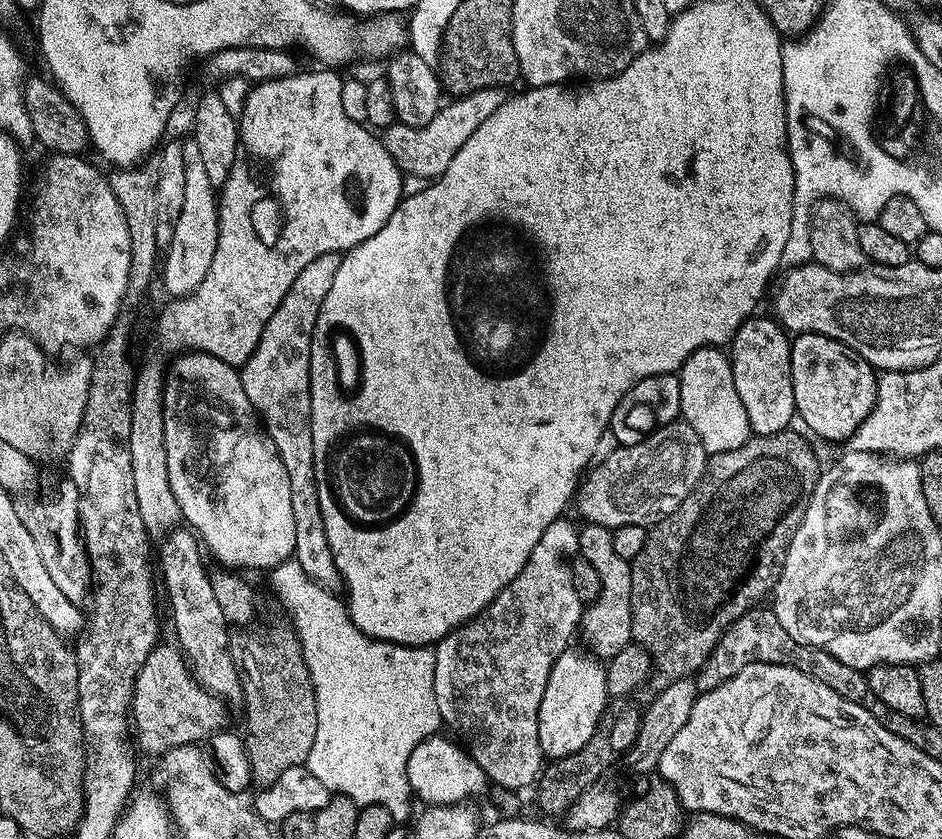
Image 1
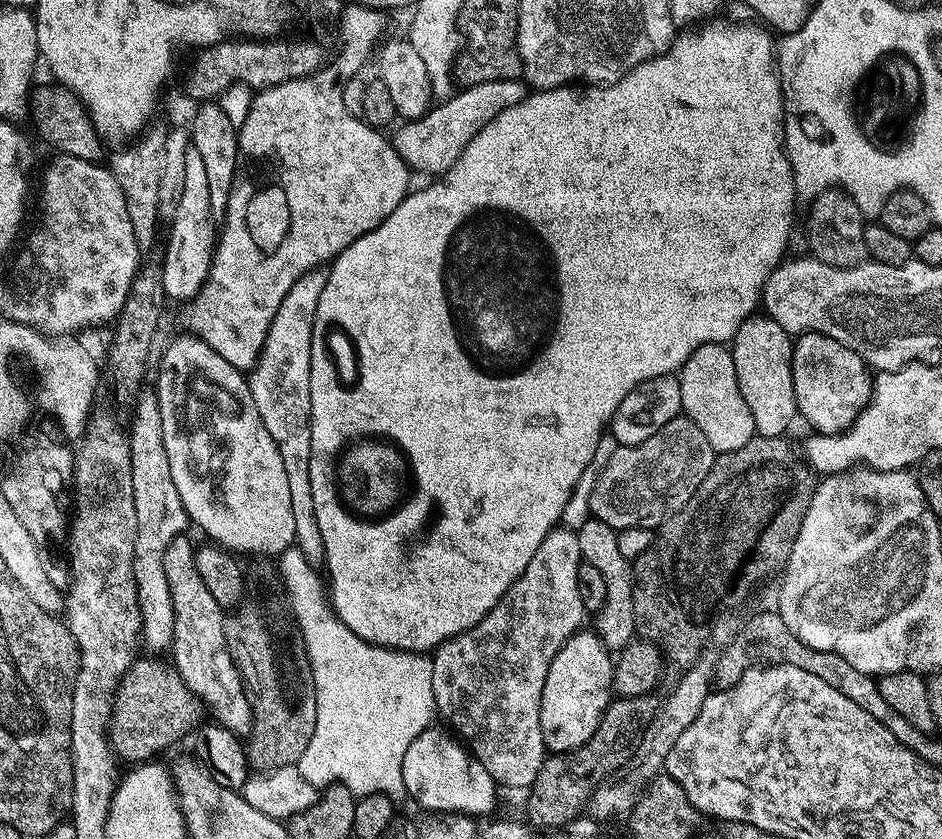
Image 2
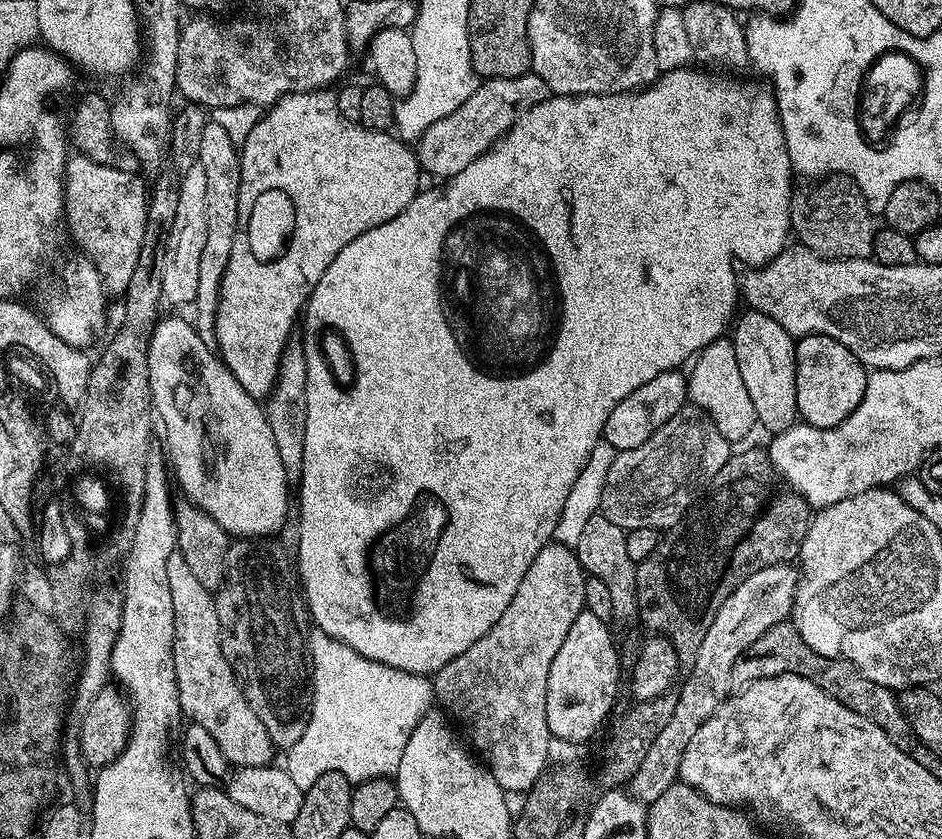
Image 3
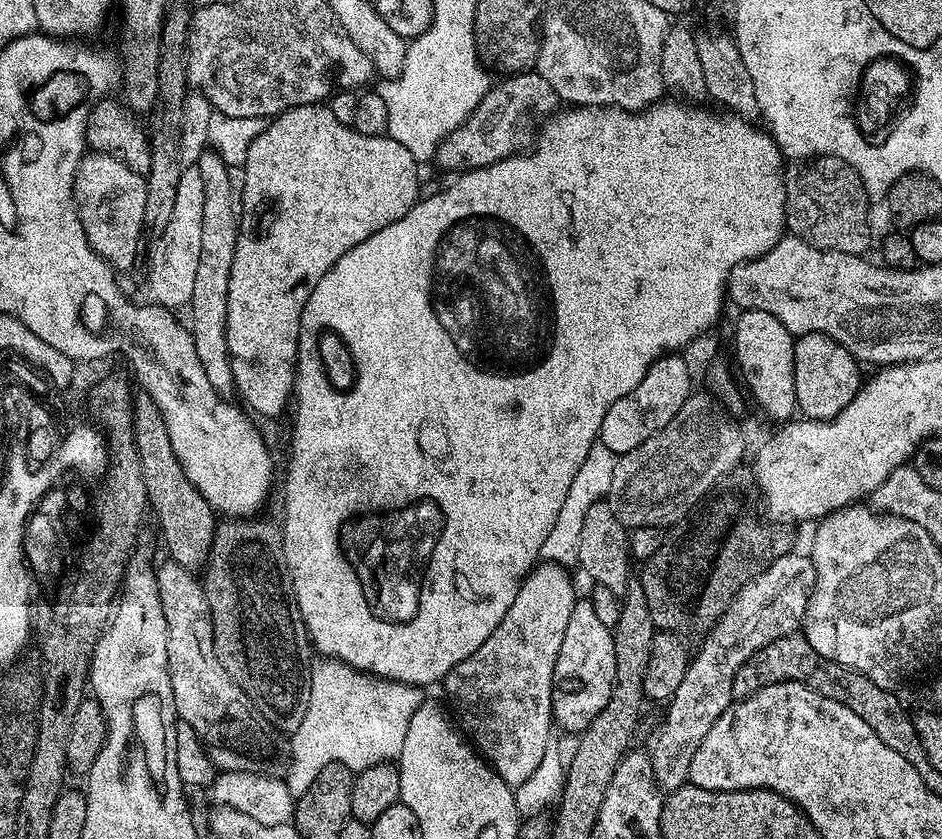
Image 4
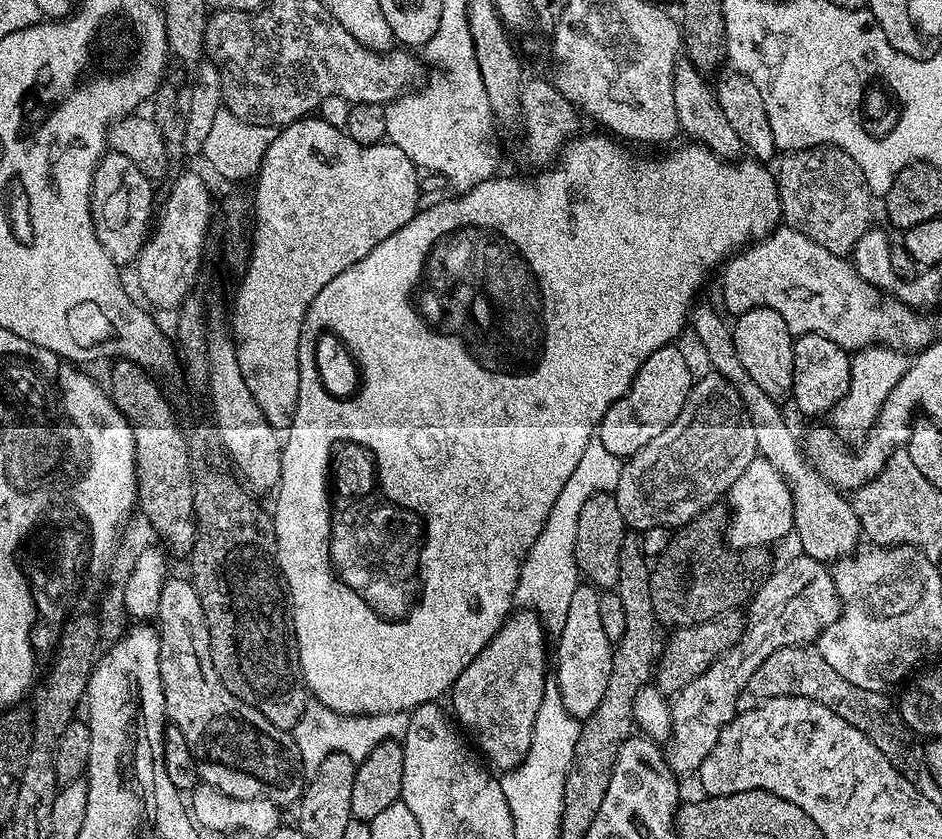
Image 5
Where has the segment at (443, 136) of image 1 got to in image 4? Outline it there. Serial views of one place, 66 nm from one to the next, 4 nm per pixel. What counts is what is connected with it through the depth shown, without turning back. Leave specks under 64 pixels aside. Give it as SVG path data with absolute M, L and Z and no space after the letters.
M535 70L517 72L504 79L508 80L502 81L501 84L493 83L489 92L482 98L481 104L470 113L464 124L458 126L448 137L440 141L435 152L435 163L440 163L444 168L461 167L460 169L464 170L484 168L488 164L504 160L513 153L520 154L533 147L538 129L543 121L561 107L561 98L558 94L554 94L554 86L550 86L550 82L546 82L546 78L542 78L542 74Z

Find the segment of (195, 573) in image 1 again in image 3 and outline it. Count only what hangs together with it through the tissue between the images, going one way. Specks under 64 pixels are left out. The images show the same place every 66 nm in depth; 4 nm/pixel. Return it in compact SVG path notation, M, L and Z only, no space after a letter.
M180 551L170 554L166 575L170 598L174 602L174 674L181 713L189 716L187 719L191 723L210 730L210 738L218 742L218 748L226 754L228 763L237 769L271 765L272 739L266 734L266 726L258 722L258 714L250 710L250 702L246 702L244 691L222 654L213 593L198 582Z

